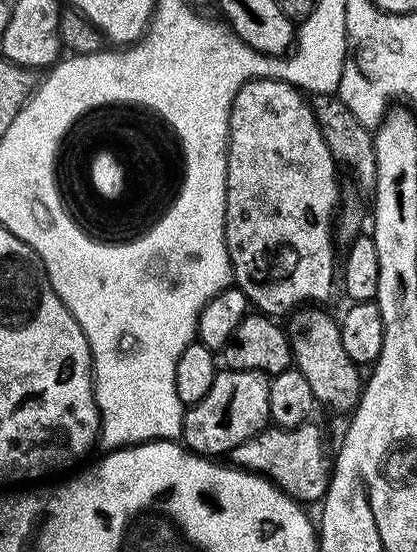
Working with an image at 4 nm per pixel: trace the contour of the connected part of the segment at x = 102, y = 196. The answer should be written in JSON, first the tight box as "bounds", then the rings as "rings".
{"bounds":[56,106,184,242],"rings":[[[107,106],[87,111],[85,116],[79,116],[76,123],[70,125],[56,161],[58,191],[62,193],[67,212],[83,229],[93,229],[102,238],[117,238],[126,242],[142,235],[157,225],[167,210],[168,202],[178,194],[184,171],[179,148],[179,141],[172,138],[167,125],[149,111],[135,111],[130,106]]]}

